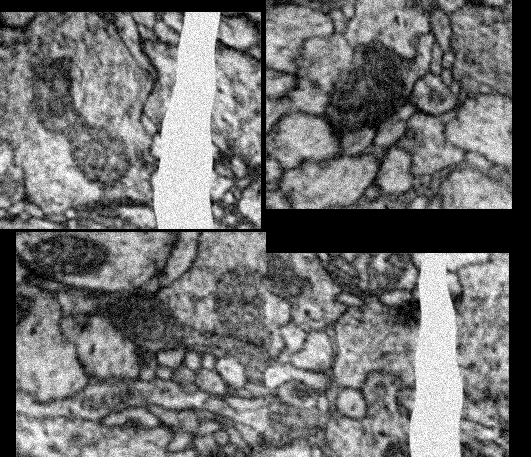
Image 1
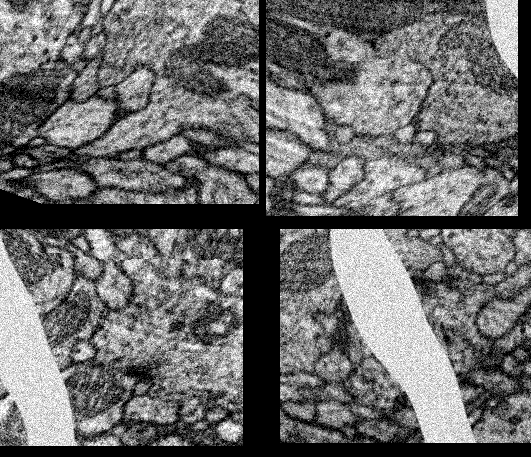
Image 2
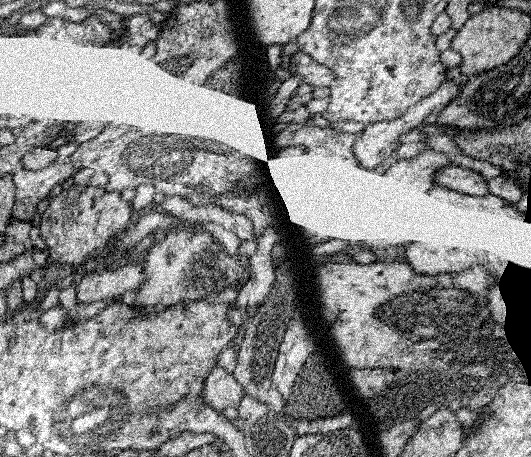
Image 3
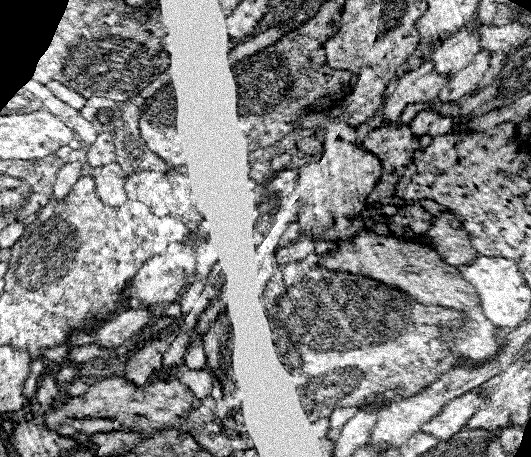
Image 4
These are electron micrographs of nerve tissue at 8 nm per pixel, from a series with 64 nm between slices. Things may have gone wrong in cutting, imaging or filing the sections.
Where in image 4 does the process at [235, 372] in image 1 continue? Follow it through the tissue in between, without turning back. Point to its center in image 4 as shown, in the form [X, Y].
[241, 22]

